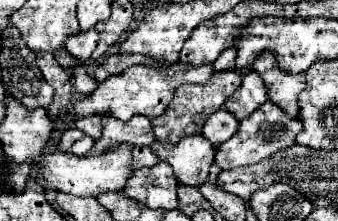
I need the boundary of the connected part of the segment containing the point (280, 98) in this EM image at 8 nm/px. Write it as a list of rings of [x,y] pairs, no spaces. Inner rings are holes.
[[[260,55],[252,69],[264,79],[268,89],[268,99],[276,103],[282,111],[288,113],[288,117],[298,117],[296,99],[300,91],[304,89],[304,75],[284,75],[280,67],[276,67],[274,55]]]

